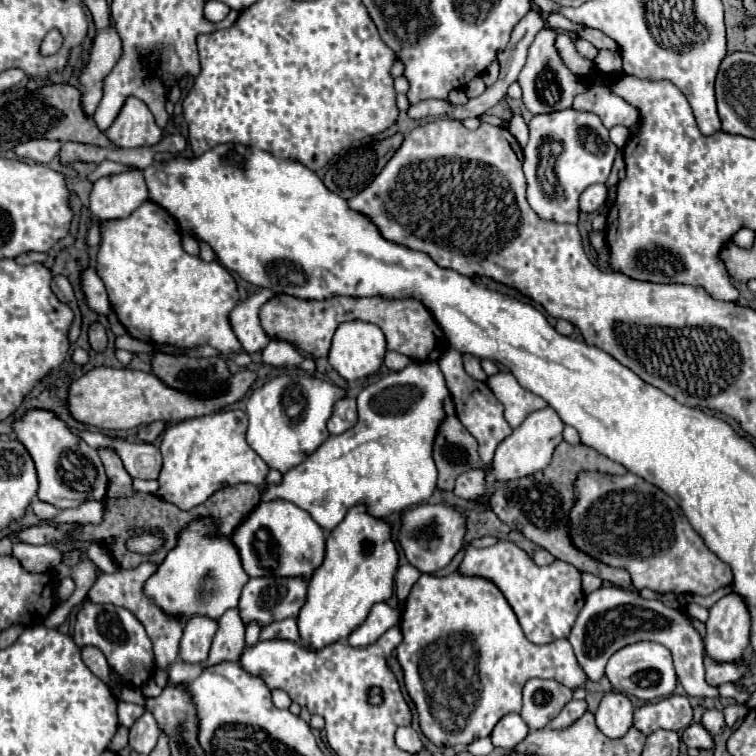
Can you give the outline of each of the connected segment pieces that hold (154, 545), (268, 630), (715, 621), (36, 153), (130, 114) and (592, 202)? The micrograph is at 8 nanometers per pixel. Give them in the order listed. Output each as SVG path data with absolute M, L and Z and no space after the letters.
M137 532L137 538L133 538L133 540L129 540L129 542L127 542L127 548L129 548L129 550L143 552L143 554L157 550L159 546L161 546L161 538L159 538L159 536L141 534L141 532Z
M287 618L287 620L273 622L273 624L261 628L261 640L277 640L277 638L299 642L301 634L299 634L299 628L297 628L297 620Z
M737 592L723 596L709 610L707 654L719 662L743 656L751 638L751 614Z
M29 140L15 146L15 154L19 158L29 158L39 164L49 164L61 150L61 142L57 140Z
M129 98L105 136L115 148L141 148L157 144L163 132L155 124L147 104L137 98Z
M593 184L593 186L589 186L589 188L581 194L581 198L579 198L581 212L593 214L593 212L597 212L599 208L603 208L605 200L607 200L607 190L605 190L605 186L603 186L603 184Z

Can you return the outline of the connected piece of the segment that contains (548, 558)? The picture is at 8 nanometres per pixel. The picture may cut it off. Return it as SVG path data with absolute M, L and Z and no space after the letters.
M537 548L537 550L535 550L533 560L535 560L535 564L537 564L537 566L549 566L549 564L557 562L557 558L555 558L551 552L543 550L543 548Z

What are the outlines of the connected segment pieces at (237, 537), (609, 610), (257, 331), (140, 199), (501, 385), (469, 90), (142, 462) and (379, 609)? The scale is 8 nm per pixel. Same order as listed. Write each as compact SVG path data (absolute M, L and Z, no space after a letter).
M285 500L261 502L235 530L233 542L239 546L239 556L249 576L285 576L309 580L325 558L325 536L319 524L315 524L305 510Z
M603 586L587 594L585 606L579 612L575 626L569 634L569 642L575 650L575 658L591 682L599 682L605 676L605 666L617 650L641 640L659 642L671 650L677 678L689 696L697 696L697 698L719 696L719 690L705 682L703 640L697 634L697 630L687 622L687 614L665 606L661 600L645 600L639 596L637 590Z
M259 290L257 294L249 296L247 300L239 302L231 314L229 314L229 322L231 328L235 332L235 336L239 338L241 346L245 352L253 354L253 352L261 352L267 342L271 340L263 328L259 326L259 308L261 304L265 304L269 298L273 298L271 290Z
M141 170L99 178L91 190L91 212L99 220L125 218L149 198Z
M499 372L487 378L487 386L505 406L505 418L511 424L511 428L517 428L527 414L547 406L547 402L541 396L523 388L511 372Z
M473 78L473 80L465 86L465 94L467 94L469 98L481 96L485 90L487 90L487 86L485 86L485 82L483 82L481 78Z
M75 430L75 432L93 448L109 448L117 452L131 478L157 480L161 472L161 452L157 446L145 442L127 442L91 430L83 430L83 432Z
M379 602L371 608L369 616L365 618L365 622L353 630L347 638L347 642L351 646L357 646L357 648L363 648L363 646L369 646L371 642L375 642L381 634L385 634L389 628L397 626L401 620L401 614L397 610L393 610L391 606L387 606L385 602Z

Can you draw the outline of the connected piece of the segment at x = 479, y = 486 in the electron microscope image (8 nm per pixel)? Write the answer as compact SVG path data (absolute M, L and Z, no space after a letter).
M471 470L471 472L463 472L459 478L457 478L457 484L455 484L455 496L459 498L465 498L465 500L471 500L471 502L483 502L481 498L485 496L487 492L487 486L485 486L485 474L481 470Z

